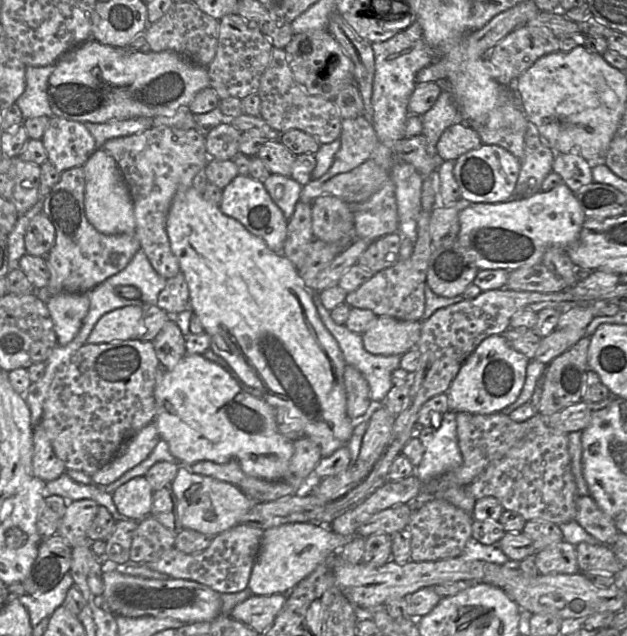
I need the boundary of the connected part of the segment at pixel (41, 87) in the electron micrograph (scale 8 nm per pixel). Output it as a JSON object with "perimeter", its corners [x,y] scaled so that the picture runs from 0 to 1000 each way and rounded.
{"perimeter":[[[86,102],[41,105],[41,135],[26,164],[32,170],[37,186],[62,182],[85,184],[77,157],[77,126],[86,110]]]}

